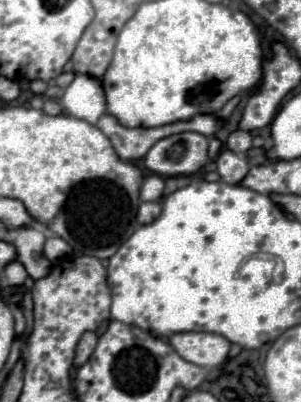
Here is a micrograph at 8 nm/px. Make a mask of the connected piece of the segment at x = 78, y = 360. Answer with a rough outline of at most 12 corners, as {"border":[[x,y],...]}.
{"border":[[93,331],[83,333],[77,351],[75,367],[91,357],[97,335]]}

